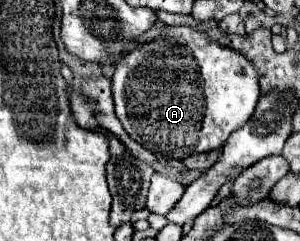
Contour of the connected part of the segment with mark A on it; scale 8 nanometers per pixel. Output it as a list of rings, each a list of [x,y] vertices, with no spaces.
[[[165,26],[167,36],[143,44],[129,52],[115,68],[113,100],[115,114],[125,132],[159,158],[183,160],[191,154],[221,148],[231,132],[239,130],[251,116],[259,100],[259,74],[255,66],[235,50],[211,42],[203,32],[189,26]]]

